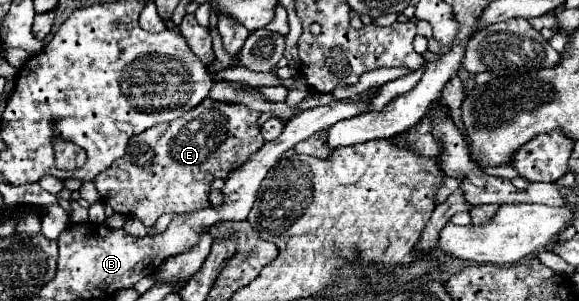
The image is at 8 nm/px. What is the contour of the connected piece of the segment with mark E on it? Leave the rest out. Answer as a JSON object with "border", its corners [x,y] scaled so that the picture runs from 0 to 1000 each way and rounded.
{"border":[[[356,329],[345,349],[339,349],[328,375],[321,375],[321,389],[311,389],[287,415],[269,415],[252,429],[238,455],[225,462],[214,522],[207,522],[200,548],[190,548],[187,568],[176,568],[162,595],[173,661],[187,674],[197,694],[197,708],[242,728],[252,754],[263,754],[269,728],[283,708],[325,714],[356,694],[363,681],[359,668],[363,601],[373,588],[390,595],[397,561],[418,548],[432,522],[432,508],[439,508],[446,488],[456,482],[456,455],[442,415],[446,389],[449,375],[439,375],[428,355]]]}

